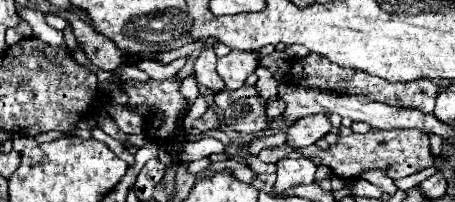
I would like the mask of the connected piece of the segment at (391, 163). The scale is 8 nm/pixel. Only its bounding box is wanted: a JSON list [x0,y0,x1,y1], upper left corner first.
[258,130,434,180]

